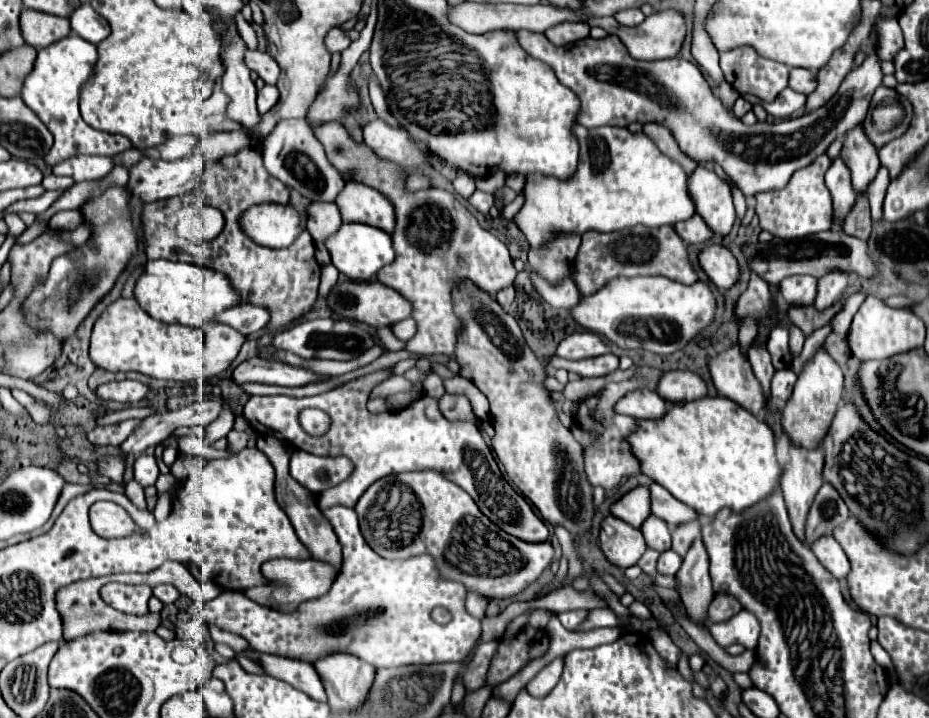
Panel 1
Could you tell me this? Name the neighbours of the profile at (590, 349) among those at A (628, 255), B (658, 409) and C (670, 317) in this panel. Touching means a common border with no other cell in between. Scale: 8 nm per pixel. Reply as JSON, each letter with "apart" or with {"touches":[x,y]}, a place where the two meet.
{"A":"apart","B":"apart","C":{"touches":[596,334]}}

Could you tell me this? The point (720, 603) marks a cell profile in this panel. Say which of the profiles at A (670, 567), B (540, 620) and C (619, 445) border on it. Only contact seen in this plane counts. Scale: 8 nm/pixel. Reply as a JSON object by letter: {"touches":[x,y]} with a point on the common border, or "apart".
{"A":"apart","B":"apart","C":"apart"}

